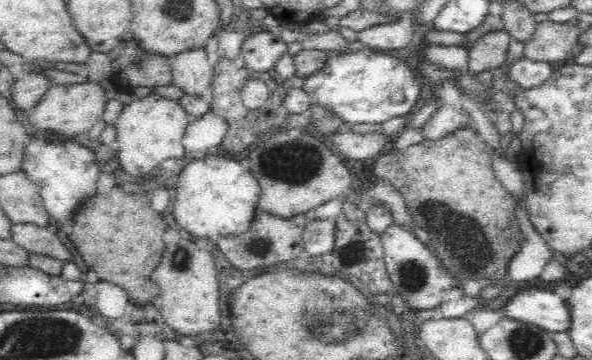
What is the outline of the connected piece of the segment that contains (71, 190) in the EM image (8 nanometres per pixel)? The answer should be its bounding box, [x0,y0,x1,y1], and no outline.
[22,134,100,227]

